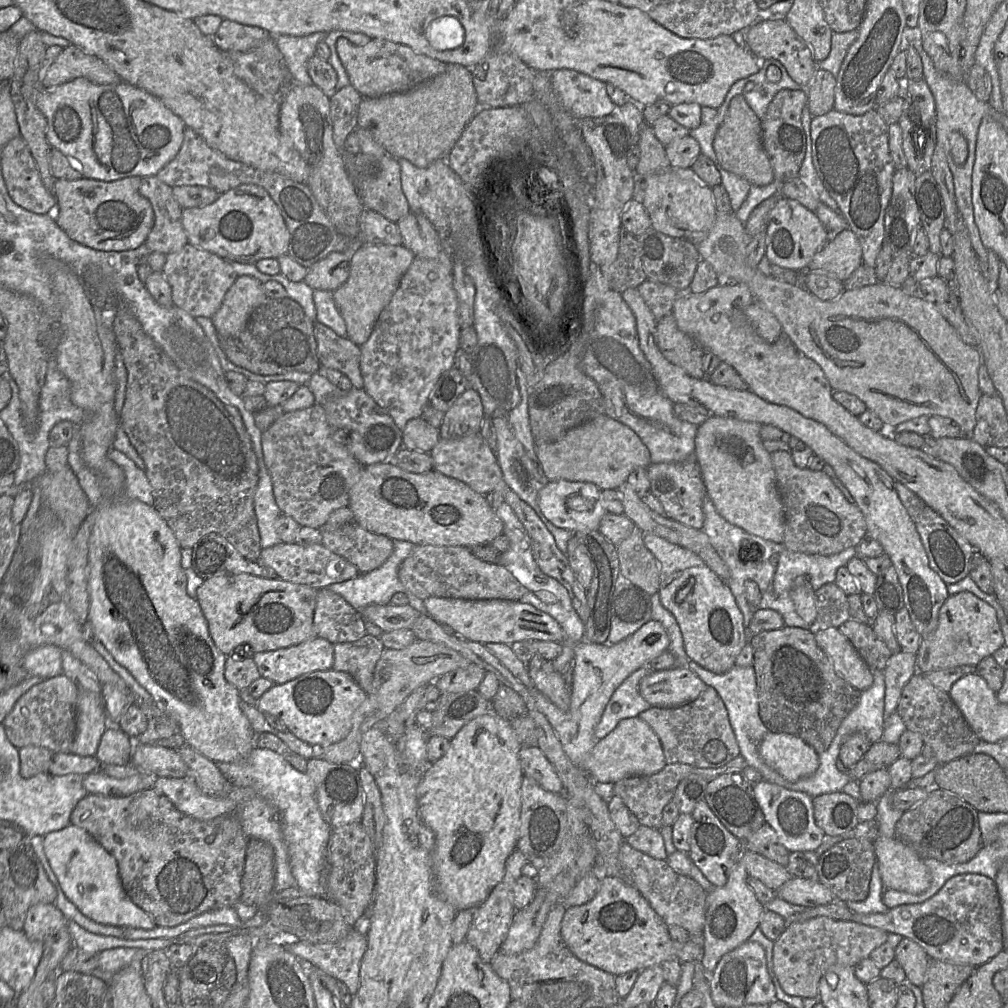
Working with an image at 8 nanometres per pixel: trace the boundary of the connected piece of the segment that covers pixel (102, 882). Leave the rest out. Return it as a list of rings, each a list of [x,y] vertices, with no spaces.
[[[69,824],[44,835],[43,846],[63,892],[85,916],[101,924],[122,928],[152,929],[157,926],[151,916],[128,896],[115,857],[86,830]]]

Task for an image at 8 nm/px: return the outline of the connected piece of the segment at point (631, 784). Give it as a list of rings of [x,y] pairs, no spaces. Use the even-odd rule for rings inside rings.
[[[740,755],[720,768],[697,768],[680,763],[666,764],[661,771],[653,775],[630,776],[621,779],[612,785],[611,795],[619,796],[629,810],[638,818],[641,825],[659,830],[663,826],[663,809],[673,799],[678,784],[685,777],[691,774],[697,774],[709,782],[722,774],[740,772],[746,766],[745,759]]]

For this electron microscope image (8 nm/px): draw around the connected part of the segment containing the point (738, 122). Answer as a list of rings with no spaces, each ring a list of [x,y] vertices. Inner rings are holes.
[[[742,95],[731,100],[726,117],[716,133],[714,150],[724,169],[746,179],[751,185],[766,186],[775,179],[763,147],[761,120]]]

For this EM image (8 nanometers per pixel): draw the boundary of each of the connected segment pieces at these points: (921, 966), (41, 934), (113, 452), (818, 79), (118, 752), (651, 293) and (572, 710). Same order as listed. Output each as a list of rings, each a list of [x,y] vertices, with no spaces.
[[[904,937],[895,949],[895,959],[904,969],[908,982],[919,987],[924,984],[931,961],[924,948]]]
[[[54,903],[35,904],[29,908],[23,931],[30,940],[45,942],[67,926],[67,919]]]
[[[111,448],[109,450],[108,456],[124,472],[124,496],[153,505],[151,486],[146,476],[146,472],[137,467],[137,465],[128,456],[115,448]]]
[[[818,67],[813,80],[806,89],[808,107],[813,118],[822,116],[834,109],[836,78],[827,70]]]
[[[109,725],[101,737],[95,757],[101,763],[128,765],[134,741],[118,725]]]
[[[649,279],[641,283],[637,290],[653,313],[656,321],[673,312],[674,303],[681,294],[670,285],[654,282]]]
[[[650,620],[635,633],[616,644],[596,644],[580,641],[574,646],[571,675],[571,703],[568,710],[560,710],[547,696],[536,688],[531,689],[536,708],[545,715],[557,733],[569,759],[583,768],[584,760],[595,746],[595,728],[602,714],[621,683],[639,668],[668,650],[669,638],[658,621]]]

